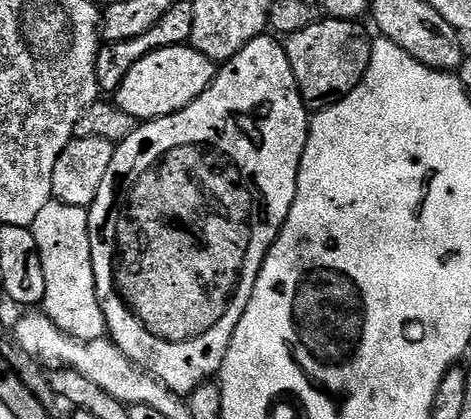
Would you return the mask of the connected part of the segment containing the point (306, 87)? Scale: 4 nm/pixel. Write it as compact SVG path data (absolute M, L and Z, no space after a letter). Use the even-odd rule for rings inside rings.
M320 18L305 26L305 30L297 30L297 34L286 37L285 47L289 66L293 66L293 78L297 78L301 98L312 109L336 104L363 81L369 66L373 36L361 25L359 20Z

